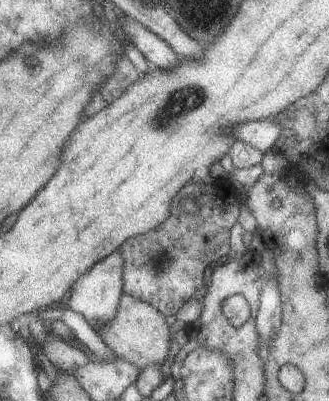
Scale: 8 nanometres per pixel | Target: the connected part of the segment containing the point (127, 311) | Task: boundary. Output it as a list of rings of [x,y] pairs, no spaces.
[[[123,292],[119,299],[117,313],[110,322],[97,327],[99,338],[114,352],[116,358],[129,361],[138,369],[150,364],[160,364],[168,355],[170,329],[163,316],[153,305]]]

